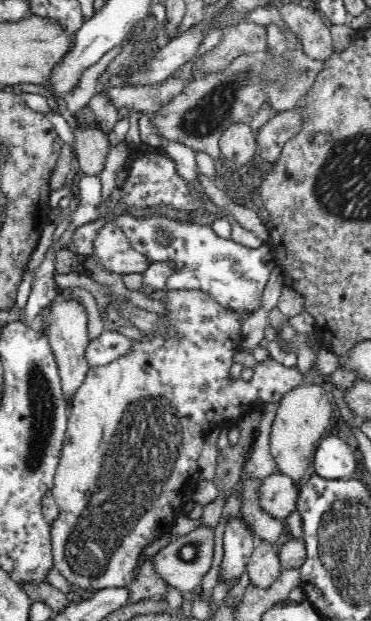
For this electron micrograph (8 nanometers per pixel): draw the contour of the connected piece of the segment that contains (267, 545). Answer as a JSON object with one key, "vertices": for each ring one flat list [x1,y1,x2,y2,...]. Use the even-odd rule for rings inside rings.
{"vertices":[[261,538,254,541,254,549,246,564,251,583,258,588,269,588,280,578,283,568,277,545]]}

